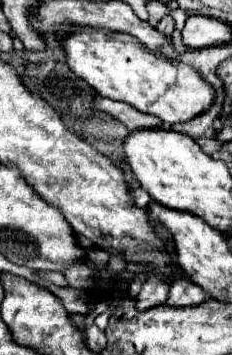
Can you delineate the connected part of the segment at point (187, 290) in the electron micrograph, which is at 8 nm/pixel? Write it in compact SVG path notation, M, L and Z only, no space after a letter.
M177 278L169 288L169 298L165 304L183 308L183 306L195 306L203 300L205 300L205 292L197 284L189 282L187 278Z

